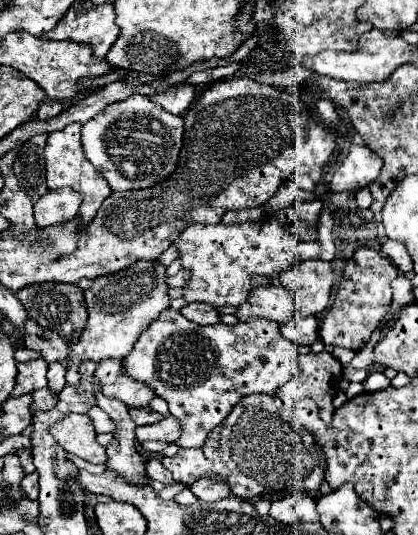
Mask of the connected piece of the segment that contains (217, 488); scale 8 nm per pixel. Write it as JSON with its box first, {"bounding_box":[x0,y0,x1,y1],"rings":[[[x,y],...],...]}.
{"bounding_box":[190,477,232,503],"rings":[[[210,477],[194,481],[190,485],[190,491],[204,503],[214,503],[214,501],[220,501],[232,495],[228,483],[222,483],[220,479],[210,479]]]}

